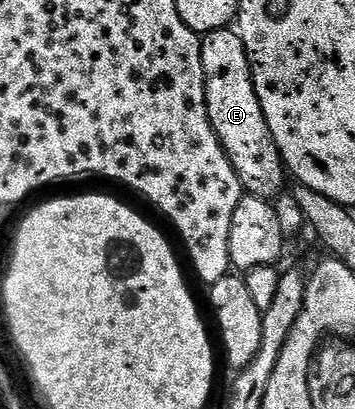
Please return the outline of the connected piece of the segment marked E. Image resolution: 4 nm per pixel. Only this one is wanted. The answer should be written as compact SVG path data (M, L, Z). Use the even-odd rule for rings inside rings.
M234 27L206 33L201 40L201 66L205 82L205 102L209 122L248 196L275 198L284 191L285 165L273 142L269 122L261 110L255 83L251 77L251 63Z

